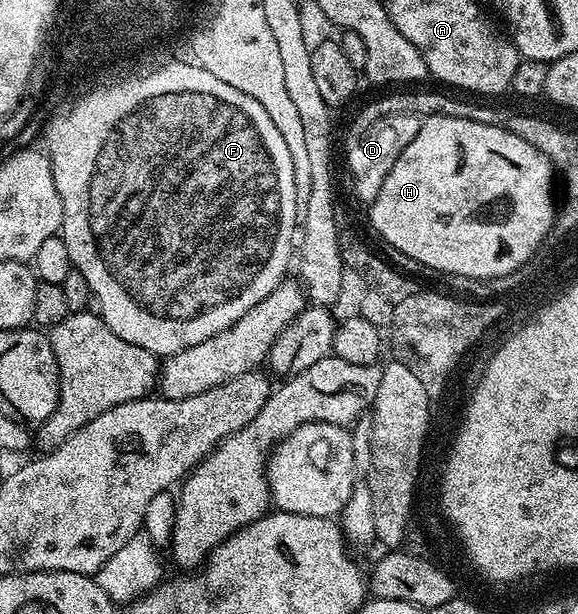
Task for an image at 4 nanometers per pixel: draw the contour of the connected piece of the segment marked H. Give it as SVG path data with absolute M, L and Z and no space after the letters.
M433 114L422 119L417 136L414 136L413 140L406 145L405 150L397 156L392 170L385 176L375 202L369 206L371 226L393 249L400 250L405 257L412 258L415 262L420 262L423 268L439 270L441 273L453 273L460 280L466 280L466 278L483 278L483 280L500 278L503 280L534 259L537 254L535 249L543 241L544 243L548 241L557 211L556 199L551 199L551 172L553 174L550 159L533 145L526 143L520 136L507 130L506 125L490 126L489 124L477 124L473 120Z

